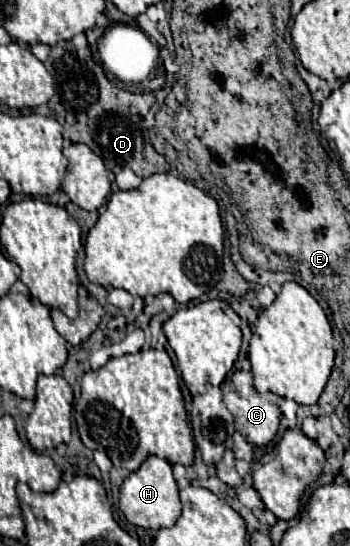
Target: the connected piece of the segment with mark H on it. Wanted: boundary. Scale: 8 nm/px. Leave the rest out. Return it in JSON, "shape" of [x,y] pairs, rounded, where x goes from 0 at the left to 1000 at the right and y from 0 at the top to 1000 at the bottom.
{"shape":[[[423,837],[394,863],[371,866],[343,892],[343,936],[354,947],[411,969],[463,969],[491,965],[514,947],[514,914],[509,888],[491,874],[491,852],[457,837]]]}

